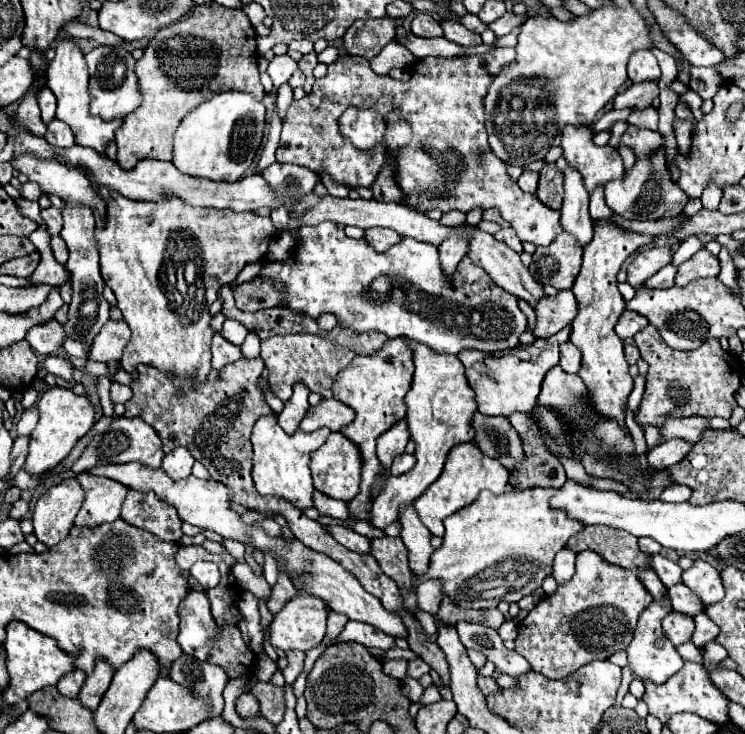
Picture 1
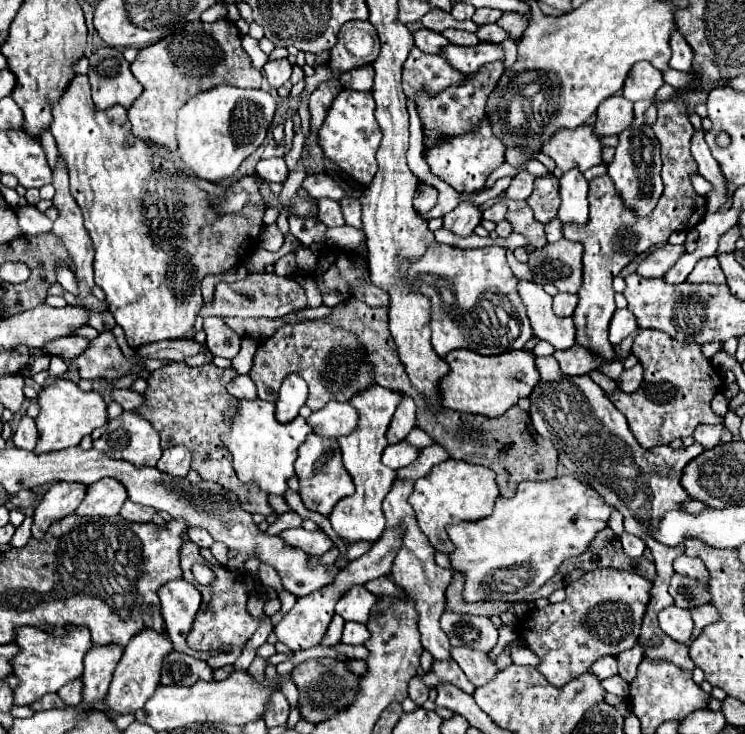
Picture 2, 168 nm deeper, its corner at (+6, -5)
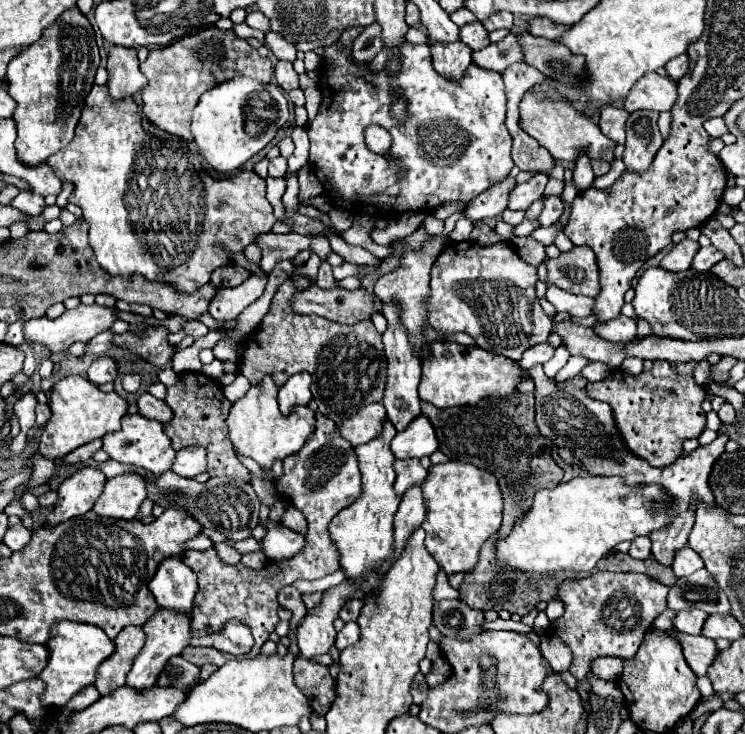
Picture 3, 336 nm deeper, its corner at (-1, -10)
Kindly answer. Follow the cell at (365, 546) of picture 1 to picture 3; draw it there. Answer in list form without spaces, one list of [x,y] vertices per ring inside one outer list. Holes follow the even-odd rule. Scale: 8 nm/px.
[[[268,521],[266,529],[268,533],[262,539],[262,551],[268,557],[268,561],[292,559],[306,545],[306,539],[302,533],[296,533],[284,525]]]

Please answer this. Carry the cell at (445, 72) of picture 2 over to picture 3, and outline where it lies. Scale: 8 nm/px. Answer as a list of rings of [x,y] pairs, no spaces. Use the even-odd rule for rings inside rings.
[[[404,43],[402,55],[404,65],[394,79],[388,79],[384,71],[374,73],[368,65],[356,65],[352,61],[350,49],[340,51],[336,45],[324,47],[324,63],[320,67],[318,81],[322,91],[322,105],[316,119],[306,125],[310,135],[310,163],[332,203],[354,213],[396,217],[408,211],[434,211],[436,207],[450,201],[470,203],[482,191],[506,179],[514,167],[510,157],[512,137],[504,125],[506,95],[502,75],[472,63],[460,81],[450,81],[434,71],[428,45]],[[392,95],[404,95],[408,99],[408,117],[404,121],[390,117]],[[372,123],[384,127],[392,135],[388,153],[408,169],[406,177],[398,177],[396,165],[384,155],[370,151],[364,143],[364,131]]]

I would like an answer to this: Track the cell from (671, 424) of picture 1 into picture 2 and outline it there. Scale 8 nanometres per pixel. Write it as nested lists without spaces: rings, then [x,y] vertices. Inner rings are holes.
[[[717,424],[717,426],[699,426],[699,430],[695,430],[693,438],[695,438],[695,442],[699,442],[705,448],[713,448],[713,446],[719,444],[723,428],[725,428],[723,424]]]

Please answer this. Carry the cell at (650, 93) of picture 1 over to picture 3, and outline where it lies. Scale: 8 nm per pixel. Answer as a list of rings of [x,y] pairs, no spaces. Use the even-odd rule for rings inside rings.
[[[608,105],[606,109],[602,109],[600,113],[600,129],[606,137],[610,137],[612,141],[616,143],[624,143],[626,139],[626,133],[624,133],[624,127],[626,127],[626,119],[630,117],[630,113],[622,107],[614,107],[614,105]]]

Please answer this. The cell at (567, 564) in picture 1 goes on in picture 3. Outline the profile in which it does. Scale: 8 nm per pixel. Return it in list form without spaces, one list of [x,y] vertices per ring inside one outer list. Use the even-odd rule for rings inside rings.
[[[556,597],[556,599],[548,601],[548,607],[546,607],[546,611],[544,611],[544,613],[548,615],[548,619],[550,619],[550,621],[554,621],[554,619],[562,617],[562,613],[564,613],[564,603]]]

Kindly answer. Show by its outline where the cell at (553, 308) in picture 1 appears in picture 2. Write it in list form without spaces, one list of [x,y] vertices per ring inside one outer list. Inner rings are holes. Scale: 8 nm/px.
[[[557,292],[555,298],[553,298],[553,310],[559,316],[571,316],[575,306],[577,306],[577,302],[579,302],[579,298],[575,294],[561,294],[561,292]]]

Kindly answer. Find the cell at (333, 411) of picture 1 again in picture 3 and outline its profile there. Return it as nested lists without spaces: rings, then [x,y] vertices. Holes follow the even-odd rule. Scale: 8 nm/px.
[[[372,403],[372,405],[362,407],[350,419],[344,419],[338,425],[338,431],[346,441],[350,441],[356,447],[356,445],[362,445],[362,443],[374,439],[382,431],[384,417],[386,417],[384,405],[382,403]]]

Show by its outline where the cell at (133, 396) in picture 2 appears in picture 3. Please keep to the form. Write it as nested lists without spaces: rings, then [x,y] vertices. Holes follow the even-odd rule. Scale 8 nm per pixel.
[[[142,393],[138,397],[136,405],[138,405],[138,413],[148,417],[148,419],[156,419],[160,423],[168,423],[172,419],[170,407],[164,401],[160,401],[154,395],[150,395],[150,393]]]

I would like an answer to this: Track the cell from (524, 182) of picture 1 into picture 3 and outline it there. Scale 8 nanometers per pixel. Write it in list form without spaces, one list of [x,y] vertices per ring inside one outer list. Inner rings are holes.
[[[536,173],[530,181],[516,185],[508,197],[508,209],[524,209],[526,211],[536,199],[544,197],[546,183],[548,183],[548,177],[542,173]]]

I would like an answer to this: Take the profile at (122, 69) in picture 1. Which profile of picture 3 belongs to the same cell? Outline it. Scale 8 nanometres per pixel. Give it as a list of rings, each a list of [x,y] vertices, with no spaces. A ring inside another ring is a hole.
[[[112,47],[108,55],[108,93],[114,99],[136,97],[146,87],[146,77],[138,69],[136,51],[128,47]]]

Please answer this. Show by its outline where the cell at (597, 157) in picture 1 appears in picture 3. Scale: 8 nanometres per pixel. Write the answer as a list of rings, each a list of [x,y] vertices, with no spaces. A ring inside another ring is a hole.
[[[530,91],[524,95],[524,99],[520,101],[520,125],[542,147],[546,147],[554,159],[560,159],[566,163],[576,163],[580,151],[586,151],[586,155],[592,161],[610,163],[614,159],[616,143],[612,139],[606,139],[606,135],[602,135],[600,127],[592,119],[578,115],[578,111],[574,107],[570,107],[568,103],[552,101],[544,93],[532,93]]]

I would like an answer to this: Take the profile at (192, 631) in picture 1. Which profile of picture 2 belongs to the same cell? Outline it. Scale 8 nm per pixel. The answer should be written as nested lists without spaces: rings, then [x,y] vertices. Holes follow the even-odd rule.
[[[185,578],[169,580],[157,590],[157,596],[161,600],[161,614],[165,620],[165,630],[177,652],[191,654],[203,661],[218,653],[216,651],[195,651],[185,642],[187,632],[191,630],[193,618],[201,604],[201,594],[191,582],[187,582]]]

